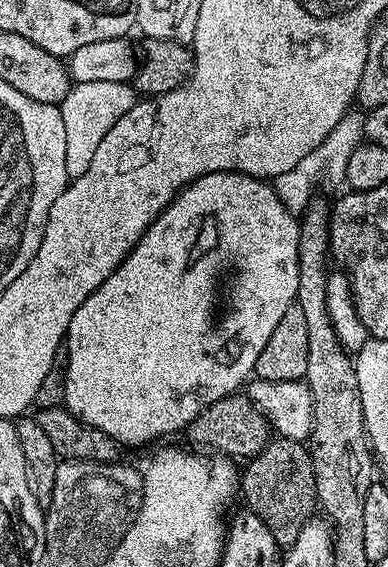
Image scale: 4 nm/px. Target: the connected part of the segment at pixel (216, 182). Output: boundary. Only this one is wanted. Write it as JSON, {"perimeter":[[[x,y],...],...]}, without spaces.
{"perimeter":[[[220,170],[214,174],[205,174],[196,178],[185,189],[180,190],[161,215],[145,230],[129,255],[79,304],[75,316],[71,316],[67,335],[69,362],[65,367],[64,405],[79,420],[107,432],[119,443],[129,446],[141,446],[144,442],[153,442],[156,438],[165,438],[176,430],[184,431],[211,404],[223,400],[229,394],[236,394],[250,381],[259,352],[267,348],[271,332],[275,332],[283,312],[297,300],[299,288],[299,228],[300,221],[282,204],[276,189],[268,181],[252,178],[249,174],[239,174],[232,170]]]}

